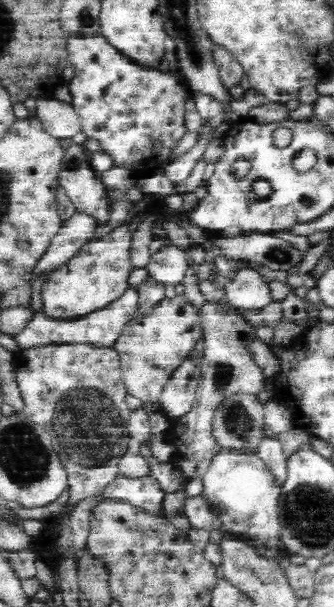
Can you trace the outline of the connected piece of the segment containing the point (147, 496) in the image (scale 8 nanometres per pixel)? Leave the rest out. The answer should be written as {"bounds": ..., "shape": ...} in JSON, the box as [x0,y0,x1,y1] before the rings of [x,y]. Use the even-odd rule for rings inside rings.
{"bounds":[101,472,170,521],"shape":[[[121,472],[107,484],[101,493],[103,499],[125,501],[147,514],[170,521],[165,515],[165,496],[167,492],[161,488],[157,479],[149,473],[140,477],[129,477]]]}

